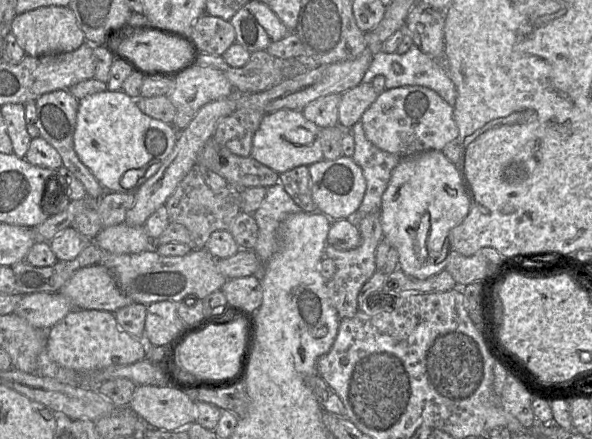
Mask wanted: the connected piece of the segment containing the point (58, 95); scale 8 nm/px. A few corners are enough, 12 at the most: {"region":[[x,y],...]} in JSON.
{"region":[[68,90],[39,96],[39,135],[99,200],[106,191],[73,146],[78,100]]}

